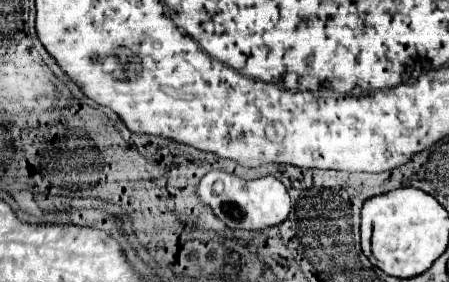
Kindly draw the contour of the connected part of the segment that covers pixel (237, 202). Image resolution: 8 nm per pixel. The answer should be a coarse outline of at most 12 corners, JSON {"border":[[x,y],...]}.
{"border":[[214,169],[196,185],[228,229],[264,231],[290,215],[276,177]]}

